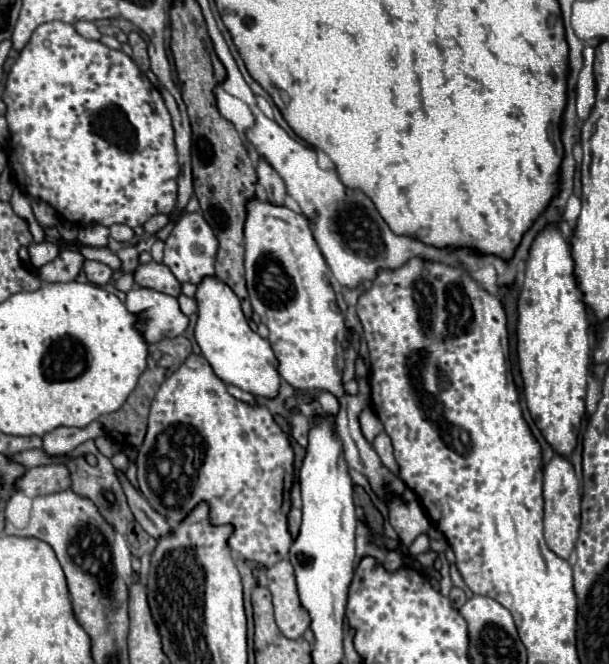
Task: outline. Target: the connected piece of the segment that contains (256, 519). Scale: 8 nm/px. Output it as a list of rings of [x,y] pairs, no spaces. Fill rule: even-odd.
[[[190,355],[186,359],[186,363],[174,371],[158,389],[158,393],[152,399],[150,405],[150,419],[148,419],[148,433],[146,439],[142,443],[142,447],[138,449],[138,457],[136,457],[136,467],[138,467],[138,485],[140,485],[140,493],[146,497],[146,501],[164,517],[170,519],[170,523],[174,527],[178,527],[190,513],[192,509],[200,503],[206,501],[208,509],[210,509],[210,523],[212,525],[232,525],[234,531],[228,537],[228,547],[236,553],[240,553],[244,559],[254,561],[258,567],[272,567],[274,563],[282,561],[288,557],[288,547],[292,543],[292,535],[288,531],[288,523],[286,523],[286,515],[290,511],[290,487],[292,487],[292,447],[288,437],[284,435],[284,431],[278,427],[278,423],[274,421],[272,413],[264,407],[264,405],[252,405],[252,403],[244,403],[240,399],[234,399],[228,391],[222,379],[216,377],[216,373],[212,371],[210,363],[202,357],[202,355]]]

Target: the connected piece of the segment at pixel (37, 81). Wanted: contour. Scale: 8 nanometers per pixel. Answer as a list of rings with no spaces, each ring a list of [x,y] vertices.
[[[64,21],[42,23],[32,33],[30,41],[26,43],[22,53],[14,61],[14,65],[12,65],[12,69],[6,77],[2,101],[6,103],[6,121],[8,121],[8,129],[10,129],[10,147],[12,147],[12,151],[10,151],[10,169],[14,171],[14,181],[20,187],[24,187],[30,197],[46,201],[66,221],[70,221],[74,225],[100,223],[100,225],[110,227],[110,225],[116,225],[116,223],[124,223],[128,227],[136,227],[136,225],[144,225],[152,215],[158,215],[158,213],[168,215],[174,209],[180,165],[178,165],[176,147],[174,147],[172,119],[170,119],[170,113],[164,105],[164,99],[162,99],[160,91],[148,81],[148,77],[138,69],[138,65],[126,53],[110,49],[110,47],[102,45],[100,41],[84,39],[82,35],[78,35],[78,31],[70,23],[64,23]]]

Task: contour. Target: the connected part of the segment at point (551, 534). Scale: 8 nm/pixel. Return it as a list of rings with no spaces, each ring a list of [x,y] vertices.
[[[556,455],[544,467],[544,539],[550,551],[568,559],[574,551],[580,529],[580,487],[574,467],[568,459]]]

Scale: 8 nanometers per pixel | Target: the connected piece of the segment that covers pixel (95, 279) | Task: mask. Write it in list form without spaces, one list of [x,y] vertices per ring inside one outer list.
[[[86,261],[84,273],[90,279],[90,283],[96,283],[96,285],[106,285],[112,277],[112,269],[104,263],[98,263],[98,261]]]

